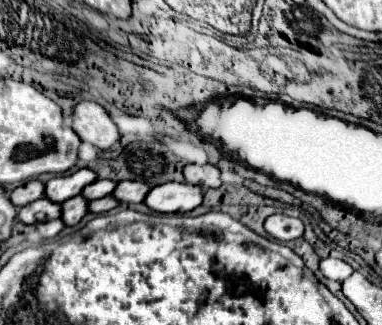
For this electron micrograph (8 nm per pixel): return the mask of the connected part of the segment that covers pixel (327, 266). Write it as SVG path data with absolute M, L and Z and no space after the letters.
M325 258L325 260L321 260L319 270L321 270L329 280L337 280L337 282L343 282L343 280L353 272L353 268L351 268L347 262L337 260L337 258Z

